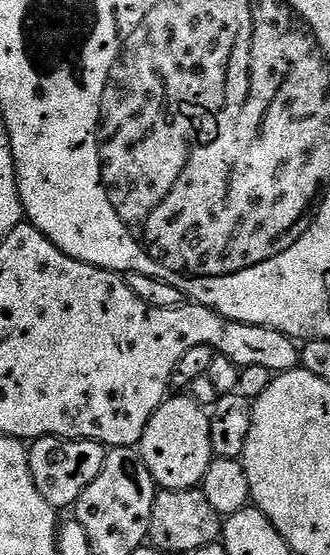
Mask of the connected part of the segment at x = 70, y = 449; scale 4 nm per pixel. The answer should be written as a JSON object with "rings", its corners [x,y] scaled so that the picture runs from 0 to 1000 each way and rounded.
{"rings":[[[136,786],[100,795],[85,813],[109,883],[121,883],[121,890],[167,919],[212,919],[242,897],[242,890],[255,890],[255,883],[279,876],[291,854],[315,847],[327,809],[318,800],[288,793],[197,793],[179,786]]]}

